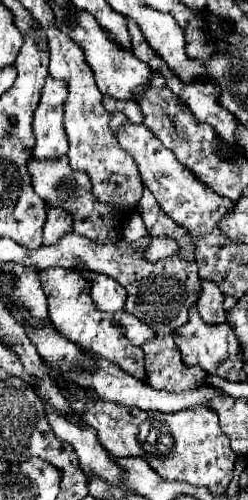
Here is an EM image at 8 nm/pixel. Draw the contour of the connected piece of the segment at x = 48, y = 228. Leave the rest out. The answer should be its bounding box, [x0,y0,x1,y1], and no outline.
[44,209,72,245]

